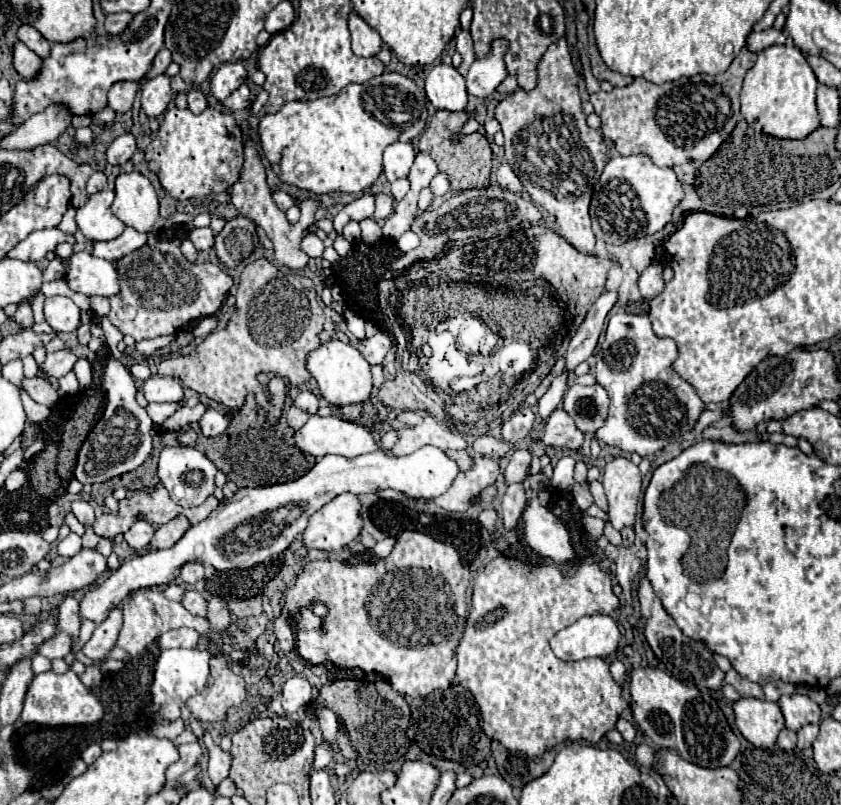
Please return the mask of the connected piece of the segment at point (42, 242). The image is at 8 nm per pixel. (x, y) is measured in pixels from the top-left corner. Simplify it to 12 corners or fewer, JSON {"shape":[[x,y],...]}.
{"shape":[[52,230],[32,232],[6,258],[38,262],[74,236]]}

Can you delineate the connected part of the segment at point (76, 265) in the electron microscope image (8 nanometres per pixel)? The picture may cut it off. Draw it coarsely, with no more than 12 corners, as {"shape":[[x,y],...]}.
{"shape":[[90,252],[68,262],[66,282],[86,296],[118,294],[114,262]]}

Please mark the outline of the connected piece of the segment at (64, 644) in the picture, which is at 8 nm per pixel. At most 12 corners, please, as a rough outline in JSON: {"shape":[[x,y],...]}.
{"shape":[[58,632],[46,640],[38,654],[64,658],[70,654],[70,636]]}

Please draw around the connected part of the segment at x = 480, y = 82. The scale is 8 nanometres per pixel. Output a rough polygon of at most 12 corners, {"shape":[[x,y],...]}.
{"shape":[[506,42],[466,74],[470,96],[486,98],[506,78]]}

